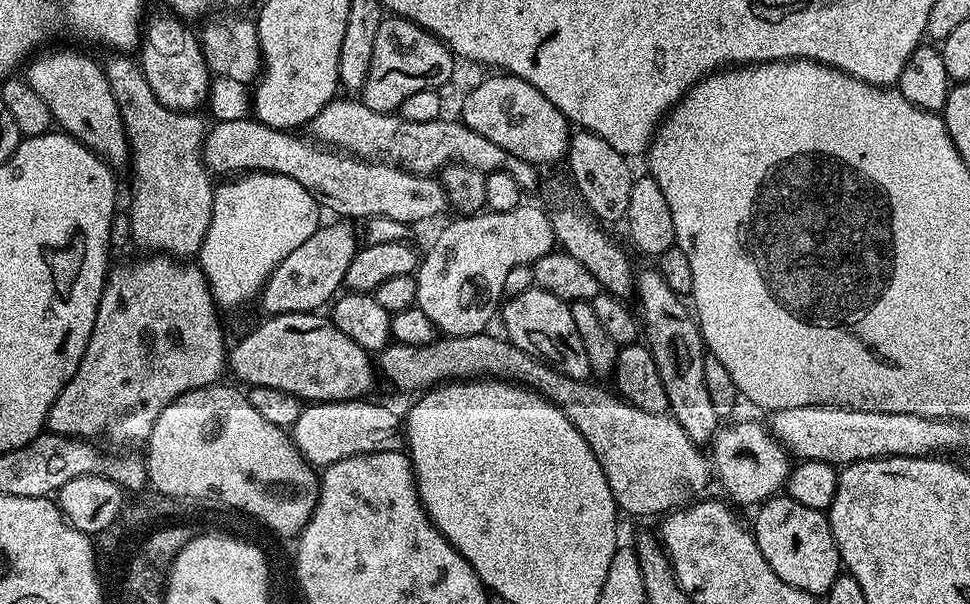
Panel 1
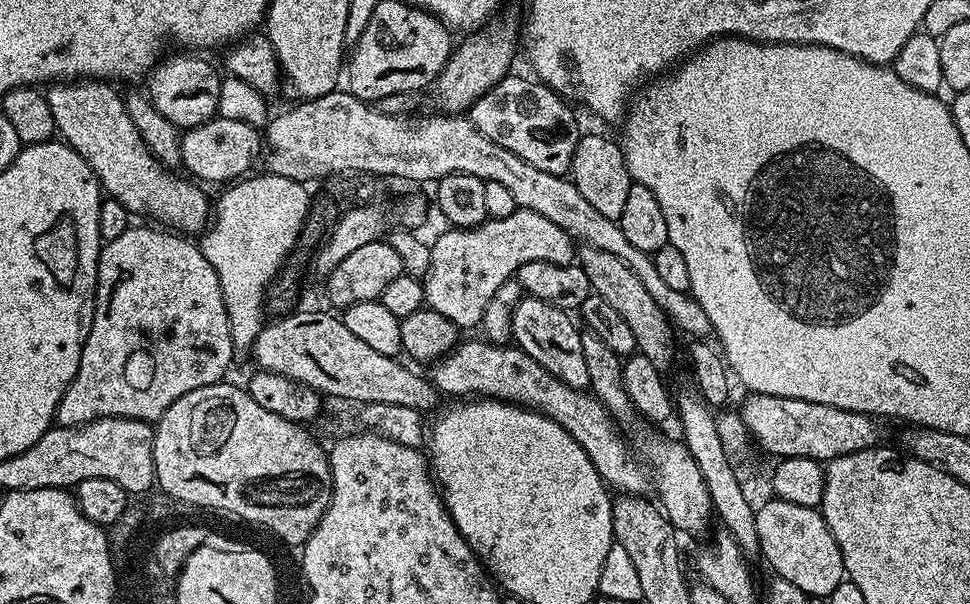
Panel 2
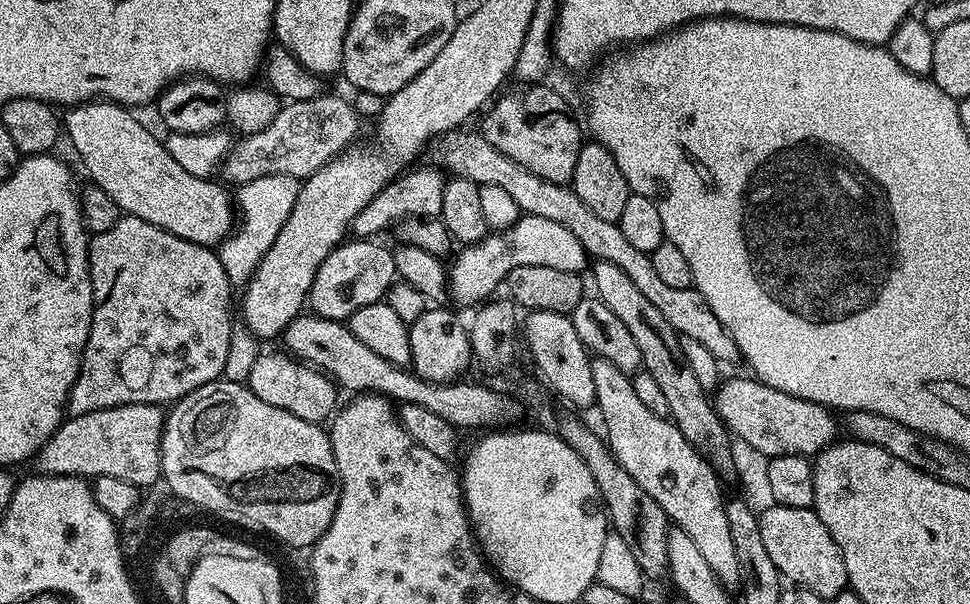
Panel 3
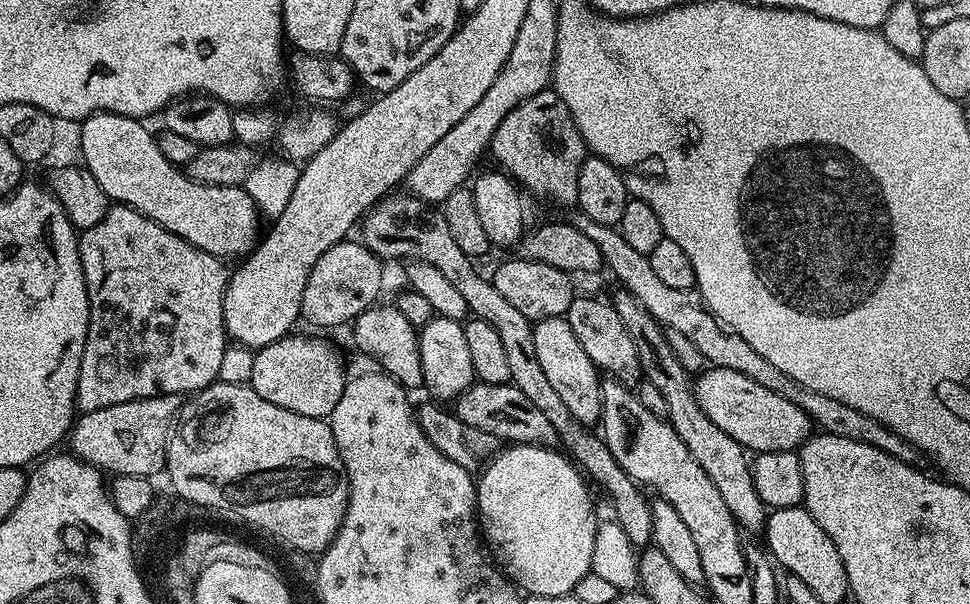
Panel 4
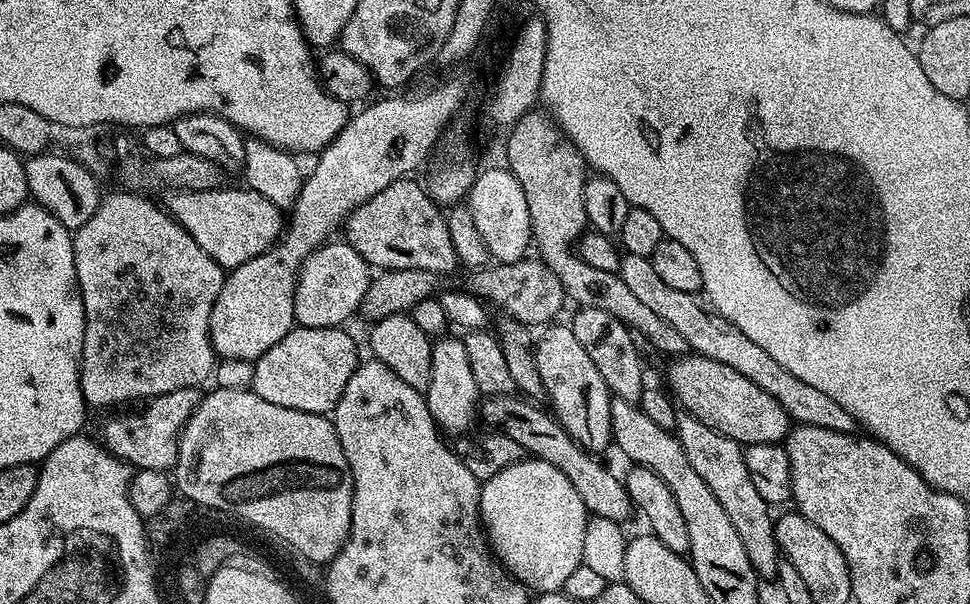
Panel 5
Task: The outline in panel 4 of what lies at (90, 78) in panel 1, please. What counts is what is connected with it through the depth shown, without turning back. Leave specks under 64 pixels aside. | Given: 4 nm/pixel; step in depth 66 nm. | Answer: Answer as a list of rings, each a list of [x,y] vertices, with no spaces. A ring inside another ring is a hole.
[[[96,112],[82,121],[79,125],[80,152],[84,155],[82,164],[87,172],[94,174],[94,182],[98,182],[102,190],[106,190],[109,201],[138,210],[138,214],[158,222],[158,226],[170,230],[170,234],[190,242],[196,248],[206,250],[206,254],[221,258],[247,256],[256,247],[262,232],[262,213],[247,190],[243,186],[210,186],[191,180],[185,171],[172,164],[166,154],[162,154],[162,150],[158,150],[156,136],[148,133],[144,124],[147,123],[141,122],[135,116],[123,116],[113,112]]]

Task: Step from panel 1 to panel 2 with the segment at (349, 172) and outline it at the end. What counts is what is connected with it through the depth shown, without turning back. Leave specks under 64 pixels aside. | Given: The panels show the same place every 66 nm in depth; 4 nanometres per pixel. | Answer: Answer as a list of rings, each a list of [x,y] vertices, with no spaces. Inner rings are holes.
[[[219,115],[207,120],[205,124],[187,129],[180,138],[180,164],[188,170],[187,175],[197,181],[209,180],[219,186],[241,179],[259,152],[261,155],[262,136],[257,128],[245,121],[235,121]]]

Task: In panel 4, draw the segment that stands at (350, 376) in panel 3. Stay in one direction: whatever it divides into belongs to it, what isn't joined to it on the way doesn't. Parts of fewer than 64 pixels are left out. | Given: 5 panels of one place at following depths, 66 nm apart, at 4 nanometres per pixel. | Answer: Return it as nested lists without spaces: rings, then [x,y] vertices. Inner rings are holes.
[[[474,382],[462,395],[454,401],[456,417],[466,426],[478,426],[478,430],[486,430],[486,434],[494,434],[502,442],[514,444],[542,444],[552,446],[557,443],[558,437],[554,426],[546,419],[546,414],[522,394],[513,384],[481,384]]]

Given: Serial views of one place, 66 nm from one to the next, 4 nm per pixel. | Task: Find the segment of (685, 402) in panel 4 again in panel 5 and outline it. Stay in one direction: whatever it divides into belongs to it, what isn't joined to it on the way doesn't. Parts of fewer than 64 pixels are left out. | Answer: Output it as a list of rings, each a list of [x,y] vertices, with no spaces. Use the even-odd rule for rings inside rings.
[[[681,411],[676,417],[674,435],[682,450],[686,450],[690,466],[694,466],[694,470],[702,477],[702,482],[714,490],[714,498],[722,502],[722,510],[726,510],[734,530],[738,530],[738,538],[742,538],[742,546],[746,546],[746,554],[750,557],[757,577],[775,577],[782,553],[776,541],[774,512],[762,494],[758,494],[758,489],[750,478],[750,470],[746,470],[744,448],[738,442],[726,438],[726,434],[718,434],[718,430],[706,426],[706,422],[698,422],[698,418],[686,411]]]

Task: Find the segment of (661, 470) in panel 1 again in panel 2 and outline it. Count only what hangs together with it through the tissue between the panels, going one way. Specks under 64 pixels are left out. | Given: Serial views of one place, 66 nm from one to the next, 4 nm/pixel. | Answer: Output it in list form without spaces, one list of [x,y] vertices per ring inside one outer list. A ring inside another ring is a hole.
[[[477,338],[477,340],[461,339],[452,351],[447,352],[446,355],[435,361],[431,368],[430,379],[432,385],[445,397],[491,398],[510,404],[519,404],[520,407],[533,412],[541,412],[546,418],[558,422],[558,426],[562,426],[566,430],[566,434],[570,434],[570,438],[574,438],[574,442],[578,442],[578,446],[582,446],[582,450],[586,450],[590,462],[594,462],[594,470],[598,470],[598,474],[603,478],[609,489],[630,496],[647,493],[647,488],[649,491],[649,473],[641,461],[640,465],[632,457],[632,452],[628,449],[623,434],[620,433],[623,432],[621,425],[612,419],[607,406],[596,396],[593,396],[591,391],[566,386],[566,382],[554,378],[554,374],[550,374],[550,370],[546,370],[546,366],[538,366],[538,362],[534,362],[534,358],[530,358],[530,354],[526,354],[521,348],[517,348],[512,344],[491,344],[483,338]]]

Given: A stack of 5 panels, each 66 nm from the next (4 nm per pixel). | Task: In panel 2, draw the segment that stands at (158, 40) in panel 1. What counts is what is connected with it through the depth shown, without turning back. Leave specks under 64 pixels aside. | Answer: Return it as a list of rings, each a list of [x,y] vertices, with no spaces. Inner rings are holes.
[[[180,54],[184,56],[165,55],[151,72],[147,73],[148,89],[146,95],[152,105],[175,128],[187,130],[205,124],[213,119],[219,110],[219,88],[221,73],[200,54]]]

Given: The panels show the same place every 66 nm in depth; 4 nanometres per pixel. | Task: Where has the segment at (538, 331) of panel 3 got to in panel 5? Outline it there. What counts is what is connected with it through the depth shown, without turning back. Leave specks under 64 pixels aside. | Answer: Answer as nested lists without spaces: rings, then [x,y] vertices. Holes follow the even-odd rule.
[[[553,323],[551,326],[545,327],[544,332],[539,333],[538,339],[535,341],[536,365],[538,366],[538,374],[542,374],[542,382],[548,391],[546,400],[550,405],[551,411],[554,413],[560,425],[568,432],[568,437],[576,441],[580,447],[585,448],[587,452],[600,454],[607,444],[613,443],[612,439],[612,423],[610,422],[610,406],[614,399],[609,392],[606,382],[602,382],[602,374],[598,374],[598,366],[594,366],[594,362],[590,362],[590,354],[586,354],[586,346],[578,343],[578,338],[574,338],[574,330],[567,323]]]

